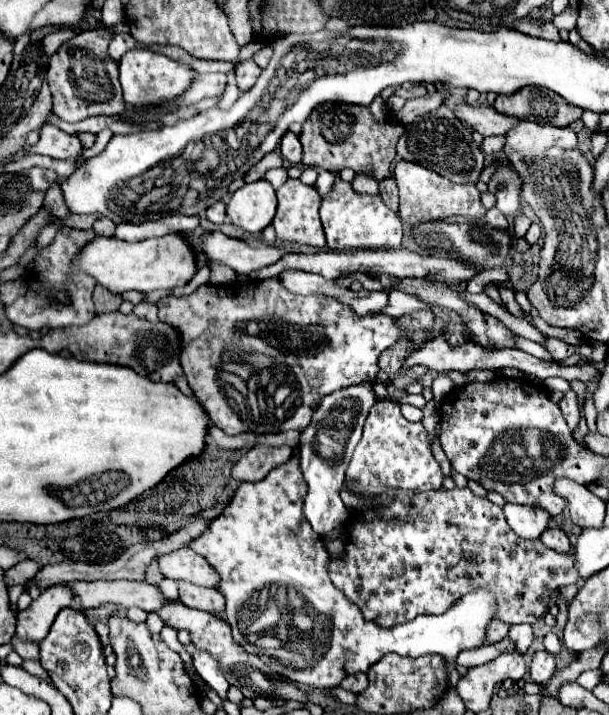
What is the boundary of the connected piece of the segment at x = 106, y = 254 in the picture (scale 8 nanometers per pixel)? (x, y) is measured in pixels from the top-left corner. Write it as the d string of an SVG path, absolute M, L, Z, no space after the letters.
M177 234L163 238L149 238L135 244L101 236L89 242L89 246L81 250L81 254L77 256L77 266L115 294L127 290L137 290L137 292L151 292L159 288L171 290L191 282L191 278L197 272L195 252L191 244Z

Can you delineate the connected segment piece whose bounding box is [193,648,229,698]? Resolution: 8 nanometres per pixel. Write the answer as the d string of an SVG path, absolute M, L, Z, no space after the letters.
M195 648L195 652L193 652L193 664L195 664L197 674L199 674L221 698L227 698L229 682L227 682L227 678L223 676L223 672L221 672L217 660L213 660L213 658L209 656L209 652Z

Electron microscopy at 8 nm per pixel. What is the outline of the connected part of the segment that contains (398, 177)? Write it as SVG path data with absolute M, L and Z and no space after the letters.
M399 160L395 164L395 182L399 188L399 216L403 224L415 226L435 218L449 216L469 216L475 220L483 220L487 208L481 204L479 190L475 184L453 184L443 176L407 160Z

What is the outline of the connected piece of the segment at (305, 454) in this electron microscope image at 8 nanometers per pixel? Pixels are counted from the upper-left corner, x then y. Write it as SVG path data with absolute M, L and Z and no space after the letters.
M371 382L339 388L317 402L311 424L301 432L301 442L299 442L301 470L309 484L303 514L313 526L313 530L319 532L321 536L327 536L333 528L345 524L349 518L349 512L345 504L341 502L339 492L343 488L345 470L349 466L353 450L361 440L363 422L375 402L377 402L377 396L373 392Z

